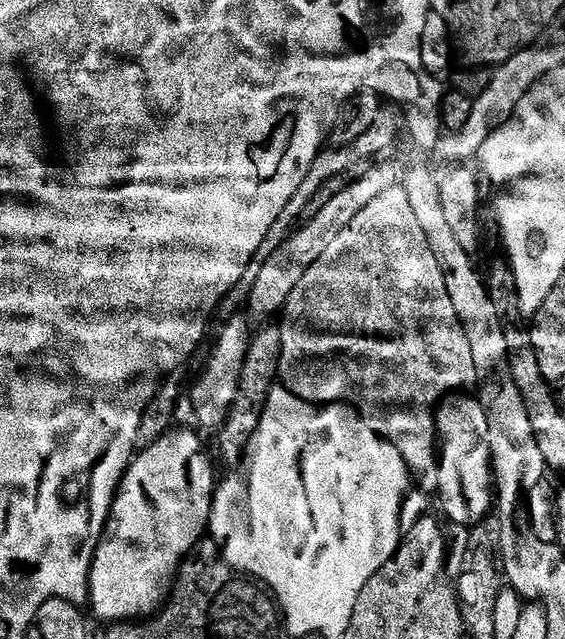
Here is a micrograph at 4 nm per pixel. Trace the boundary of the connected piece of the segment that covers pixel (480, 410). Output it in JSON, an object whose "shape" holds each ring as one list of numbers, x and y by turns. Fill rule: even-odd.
{"shape":[[460,393,455,397,445,399,436,408,436,438,440,456,438,498,440,498,440,507,444,510,445,516,443,515,443,518,445,520,448,518,450,522,464,527,463,529,471,529,477,523,485,522,494,507,494,476,490,441,488,440,488,418,486,417,486,409,480,404,479,398,468,393]]}

